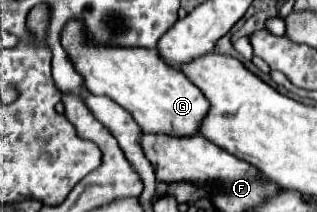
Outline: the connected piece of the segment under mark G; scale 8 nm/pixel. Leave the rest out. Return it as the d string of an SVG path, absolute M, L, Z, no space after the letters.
M71 20L63 30L63 46L79 74L83 74L85 86L93 94L109 96L113 102L131 112L145 134L171 134L185 138L201 134L199 126L211 104L181 70L167 66L155 50L91 46L85 38L83 26L75 20Z

